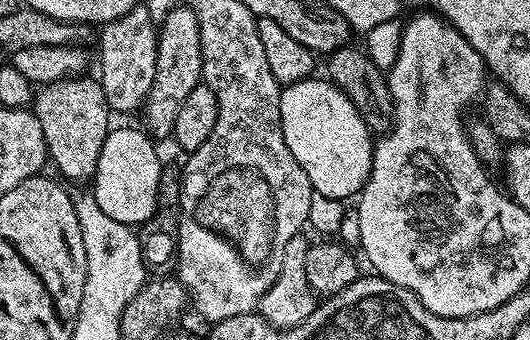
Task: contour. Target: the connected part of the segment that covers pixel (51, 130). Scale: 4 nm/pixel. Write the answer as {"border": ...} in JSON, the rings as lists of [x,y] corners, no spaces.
{"border":[[[90,75],[77,79],[52,81],[41,86],[32,98],[32,111],[40,119],[40,131],[44,131],[49,160],[70,181],[93,182],[96,163],[100,159],[100,147],[112,128],[112,110],[105,98],[102,85]]]}

